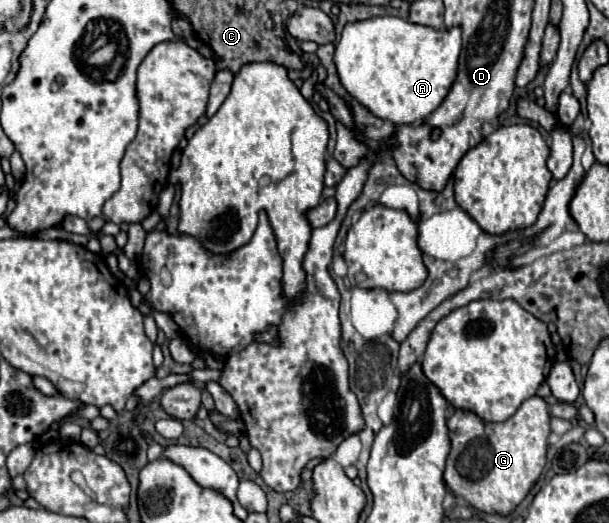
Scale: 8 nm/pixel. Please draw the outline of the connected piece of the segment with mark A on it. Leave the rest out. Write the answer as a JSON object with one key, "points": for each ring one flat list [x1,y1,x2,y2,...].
{"points":[[397,16,349,22,335,46,335,66,345,90,375,116,393,124,425,120,449,94,457,78,461,28,437,30]]}

